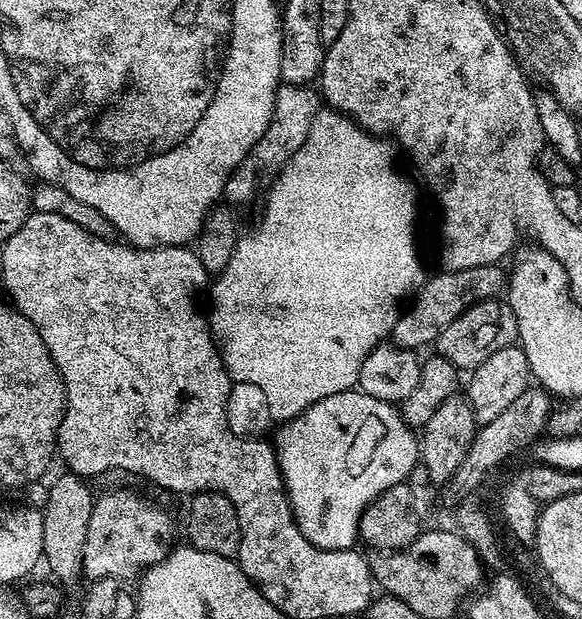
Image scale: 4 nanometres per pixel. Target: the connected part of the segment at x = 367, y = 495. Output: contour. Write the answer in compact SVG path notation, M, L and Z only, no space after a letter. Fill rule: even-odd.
M351 388L346 393L327 395L327 399L319 399L311 407L307 407L290 421L284 422L277 433L275 450L277 465L281 469L281 477L285 481L285 492L289 494L289 506L293 508L293 518L297 521L299 531L312 545L320 549L352 549L358 544L359 534L357 528L361 522L361 516L365 514L365 508L369 506L383 491L387 491L393 485L407 482L409 472L419 462L419 437L414 430L410 429L402 419L396 404L384 401L383 399L371 399L371 395Z

